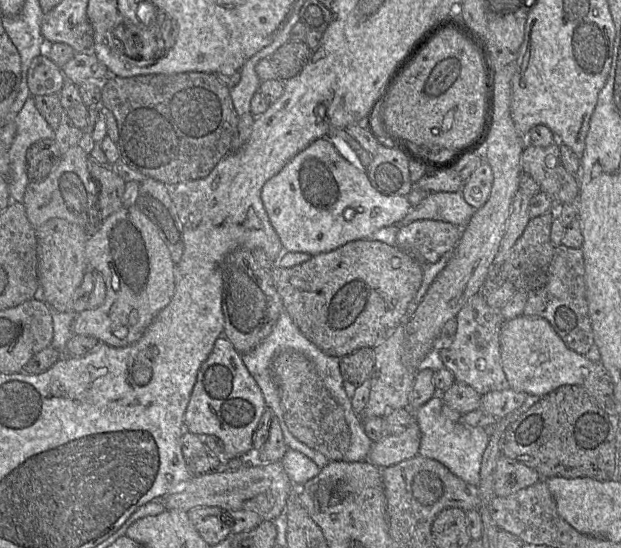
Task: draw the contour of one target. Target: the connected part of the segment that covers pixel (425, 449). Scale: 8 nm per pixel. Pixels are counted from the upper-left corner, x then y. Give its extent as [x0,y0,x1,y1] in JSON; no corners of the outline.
[413,394,490,486]

